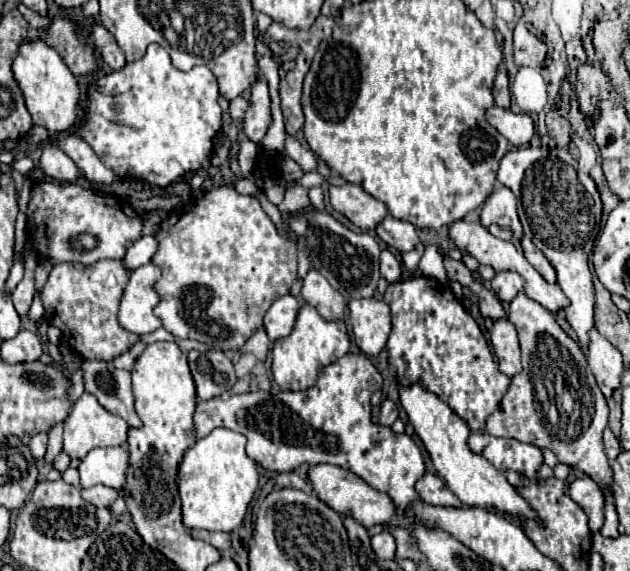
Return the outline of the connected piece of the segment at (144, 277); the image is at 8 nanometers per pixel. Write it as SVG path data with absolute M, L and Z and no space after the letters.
M155 263L143 265L139 269L135 269L131 273L131 279L125 287L125 293L121 297L121 307L119 307L119 323L121 327L125 327L127 331L135 333L135 335L145 335L145 333L153 333L155 329L161 327L159 317L155 317L153 307L159 303L159 293L155 291L155 283L159 281L159 267L155 267Z

